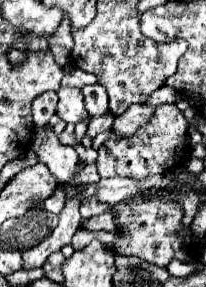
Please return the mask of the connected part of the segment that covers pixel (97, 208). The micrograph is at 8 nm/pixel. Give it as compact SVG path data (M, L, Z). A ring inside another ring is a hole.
M84 198L84 200L80 202L80 214L82 214L84 220L88 220L88 218L92 218L92 216L98 216L98 214L102 214L104 210L108 210L108 204L98 202L96 198Z

